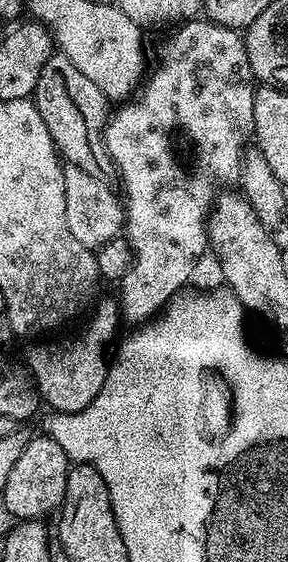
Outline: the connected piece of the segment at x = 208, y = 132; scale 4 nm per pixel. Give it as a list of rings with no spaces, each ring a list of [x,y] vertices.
[[[195,18],[185,21],[181,26],[175,27],[174,32],[158,48],[158,69],[151,71],[143,79],[136,95],[125,101],[121,106],[109,113],[106,121],[106,149],[110,155],[110,161],[115,169],[122,172],[121,195],[124,197],[124,236],[130,241],[132,253],[132,263],[129,270],[124,273],[118,288],[118,308],[122,311],[122,316],[133,326],[142,326],[151,318],[157,317],[183,291],[182,287],[190,280],[190,275],[194,272],[194,267],[198,264],[198,259],[208,252],[208,217],[212,211],[212,205],[216,199],[216,191],[225,189],[227,186],[234,186],[242,178],[242,162],[244,151],[242,143],[248,140],[248,133],[254,123],[254,94],[255,85],[252,83],[250,75],[250,63],[246,53],[246,41],[243,33],[236,28],[229,28],[223,24],[218,24],[214,20],[205,18]]]

